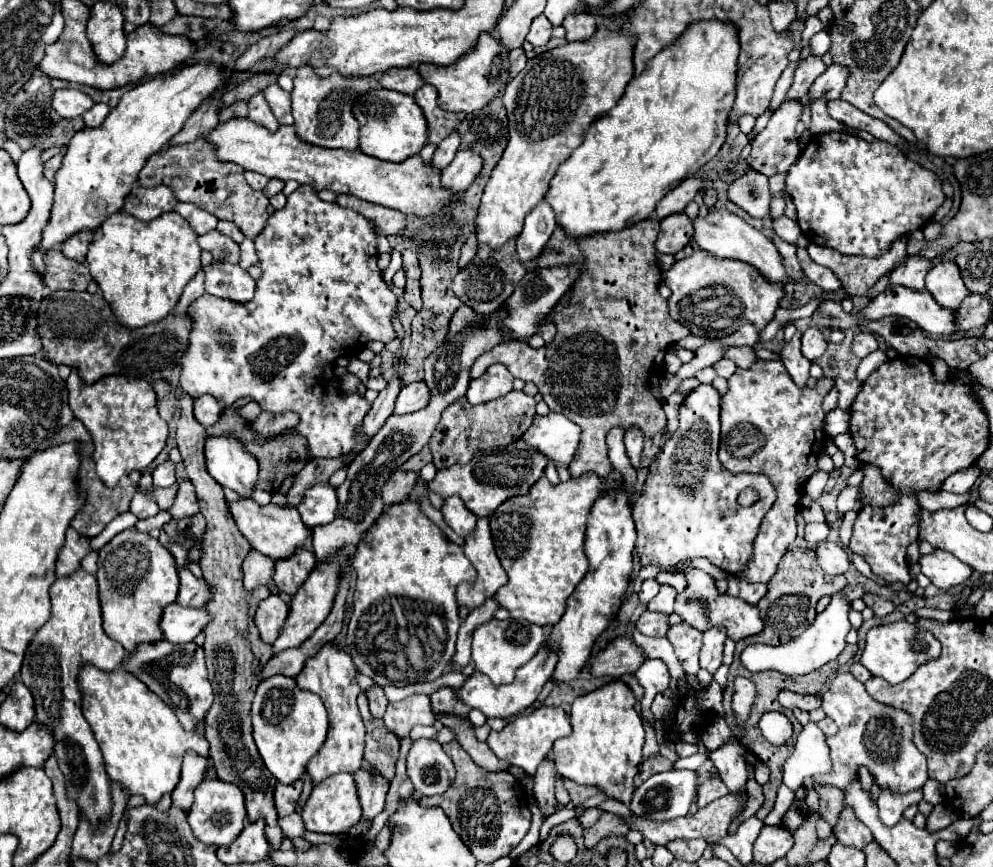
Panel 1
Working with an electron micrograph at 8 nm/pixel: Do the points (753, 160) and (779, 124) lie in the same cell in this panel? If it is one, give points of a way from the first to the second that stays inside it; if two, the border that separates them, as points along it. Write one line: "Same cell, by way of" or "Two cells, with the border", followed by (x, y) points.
Same cell, by way of (766, 150)

